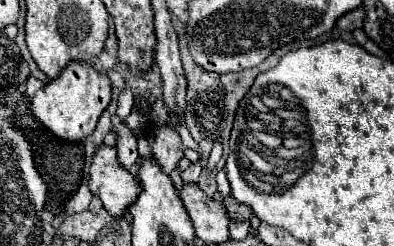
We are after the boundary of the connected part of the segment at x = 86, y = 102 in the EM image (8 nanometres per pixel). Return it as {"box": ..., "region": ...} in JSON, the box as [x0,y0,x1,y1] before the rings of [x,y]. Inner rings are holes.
{"box":[31,62,109,142],"region":[[[71,62],[55,80],[49,80],[41,90],[35,92],[35,96],[31,98],[31,114],[55,138],[81,142],[95,130],[97,120],[109,102],[109,78],[85,62]]]}

